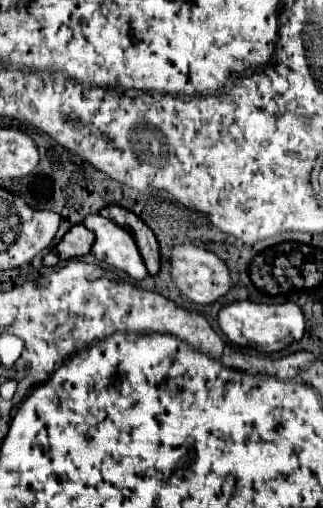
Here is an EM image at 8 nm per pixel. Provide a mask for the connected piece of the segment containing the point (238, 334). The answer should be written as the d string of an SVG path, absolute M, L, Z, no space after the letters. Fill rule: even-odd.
M234 301L218 311L218 325L232 345L248 347L258 353L276 353L286 349L290 343L300 341L304 335L304 315L302 309L292 303L254 303L254 301Z

